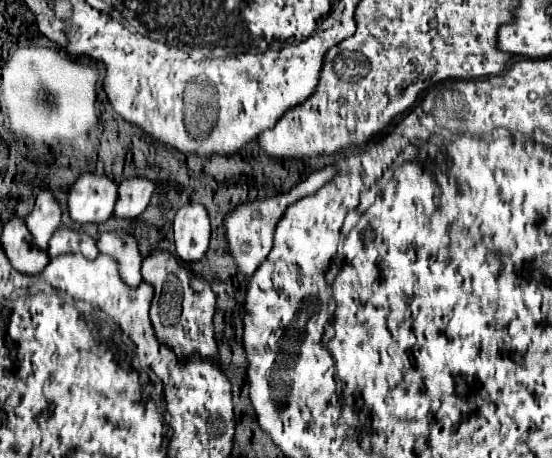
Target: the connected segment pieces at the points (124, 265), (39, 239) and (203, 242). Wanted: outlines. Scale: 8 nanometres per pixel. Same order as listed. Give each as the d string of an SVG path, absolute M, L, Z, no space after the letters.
M126 231L102 233L96 241L96 247L100 249L100 253L116 259L118 269L120 269L120 279L126 285L130 285L130 287L140 285L140 281L142 281L142 277L140 277L142 255L138 251L138 241L134 239L134 235L130 235Z
M40 191L34 201L34 209L26 215L24 223L32 233L32 245L46 249L52 233L60 227L60 207L50 191Z
M184 205L178 209L174 221L176 255L184 263L200 261L208 249L210 219L202 205Z

